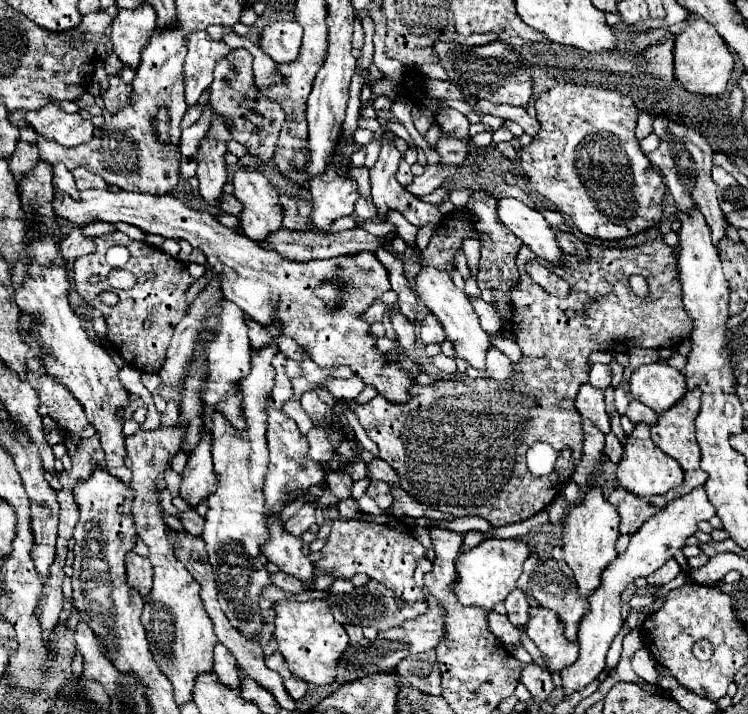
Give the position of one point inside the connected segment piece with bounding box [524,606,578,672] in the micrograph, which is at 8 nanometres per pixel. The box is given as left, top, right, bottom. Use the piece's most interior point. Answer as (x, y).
(544, 629)

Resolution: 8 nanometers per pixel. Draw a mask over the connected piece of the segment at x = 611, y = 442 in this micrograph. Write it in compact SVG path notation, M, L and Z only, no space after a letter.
M610 432L610 434L606 434L606 444L604 444L604 452L606 452L606 456L608 456L608 460L610 462L618 462L620 458L622 458L622 444L618 442L618 438Z

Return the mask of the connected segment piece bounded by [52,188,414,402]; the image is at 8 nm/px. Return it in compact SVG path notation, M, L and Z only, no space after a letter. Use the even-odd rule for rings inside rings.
M54 188L52 210L58 218L74 222L76 226L92 222L126 222L146 234L190 242L192 248L200 248L206 256L212 276L220 280L224 298L232 300L256 322L268 326L276 318L282 328L280 334L302 346L318 366L350 366L354 376L362 378L366 386L376 388L388 402L410 400L410 386L414 384L412 374L402 368L400 360L388 360L386 354L376 350L376 338L370 334L370 324L360 318L372 300L378 300L386 290L390 290L388 272L384 272L384 266L372 252L336 256L332 260L284 260L278 252L260 248L250 238L230 232L206 210L194 210L170 194L152 196L136 192L82 190L80 200L74 200L66 192ZM324 280L336 280L340 288L344 288L340 308L324 308L324 302L316 296L314 290Z

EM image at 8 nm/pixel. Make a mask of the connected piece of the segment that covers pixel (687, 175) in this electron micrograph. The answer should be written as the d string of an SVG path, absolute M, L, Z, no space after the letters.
M654 118L654 132L660 136L662 144L656 152L650 152L648 160L664 172L664 182L666 182L670 194L674 196L676 206L682 212L690 212L692 208L702 212L702 216L710 228L710 234L712 234L712 244L716 244L716 248L718 248L718 244L726 236L726 230L730 224L724 220L724 212L720 210L718 200L716 200L716 184L710 178L712 148L704 140L704 136L700 132L696 132L696 128L684 126L676 120Z

